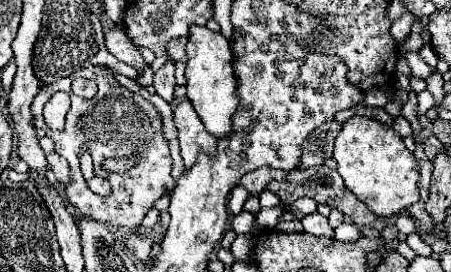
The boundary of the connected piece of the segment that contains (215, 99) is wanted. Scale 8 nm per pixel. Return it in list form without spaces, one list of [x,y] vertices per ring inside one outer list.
[[[192,25],[186,45],[186,87],[188,87],[188,99],[192,101],[196,113],[200,115],[204,127],[216,137],[230,135],[232,131],[232,115],[238,107],[238,99],[234,95],[236,81],[232,75],[232,53],[228,47],[228,39],[222,33],[214,33],[204,25]]]

